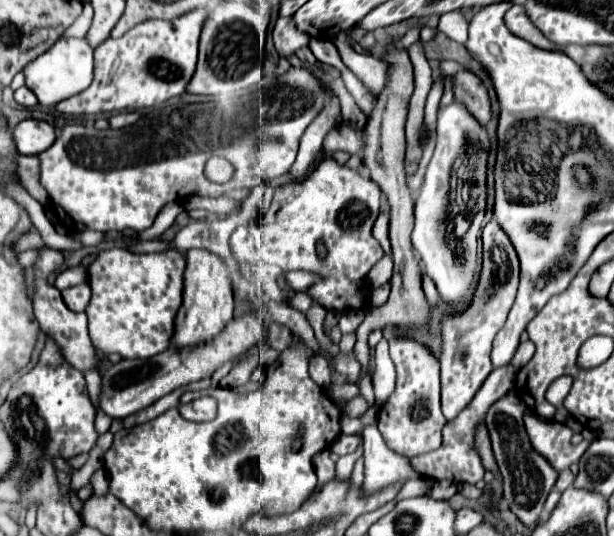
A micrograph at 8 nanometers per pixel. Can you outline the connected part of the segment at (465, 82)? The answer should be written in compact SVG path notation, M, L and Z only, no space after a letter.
M462 70L452 76L454 100L466 106L466 110L480 122L486 124L490 120L490 100L484 84L474 74Z

